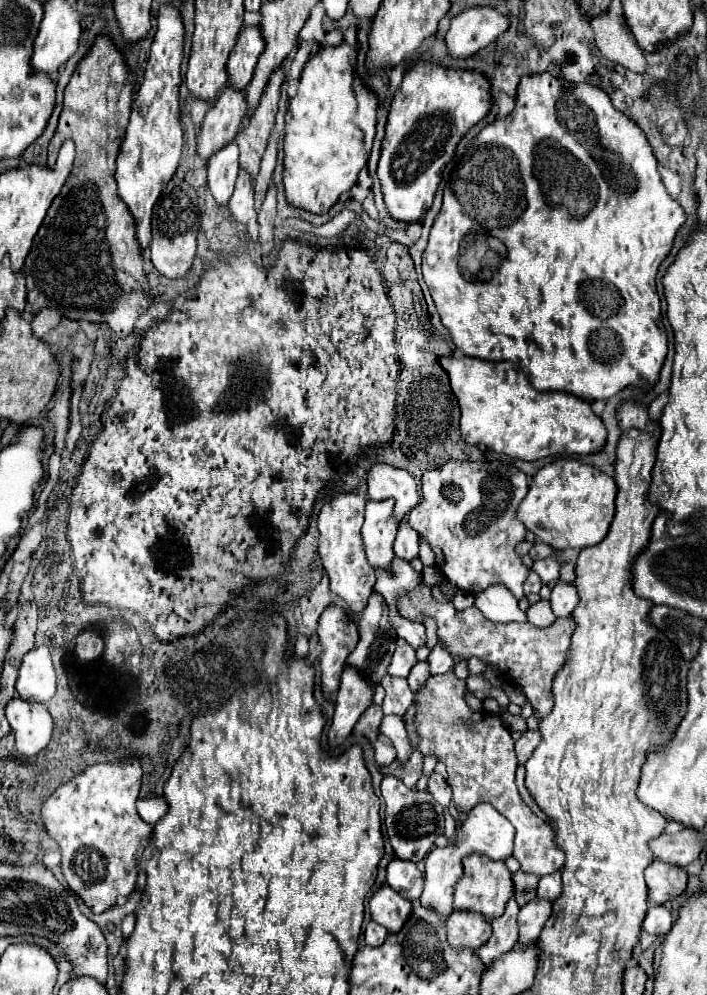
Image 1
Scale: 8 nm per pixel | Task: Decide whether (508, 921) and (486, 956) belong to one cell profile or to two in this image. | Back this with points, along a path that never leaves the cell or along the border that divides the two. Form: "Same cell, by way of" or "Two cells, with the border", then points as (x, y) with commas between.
Same cell, by way of (494, 952)

